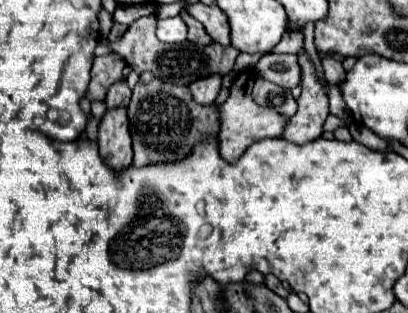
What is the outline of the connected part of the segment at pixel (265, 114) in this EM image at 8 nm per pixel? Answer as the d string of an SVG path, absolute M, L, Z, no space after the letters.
M254 71L240 73L235 84L231 86L231 96L225 100L223 106L219 106L221 124L223 124L219 130L219 150L227 162L235 162L253 142L257 142L261 138L281 136L287 126L287 120L289 120L283 114L275 112L273 108L263 108L263 106L255 104L255 100L252 98L252 89L256 80L252 76L253 73Z

